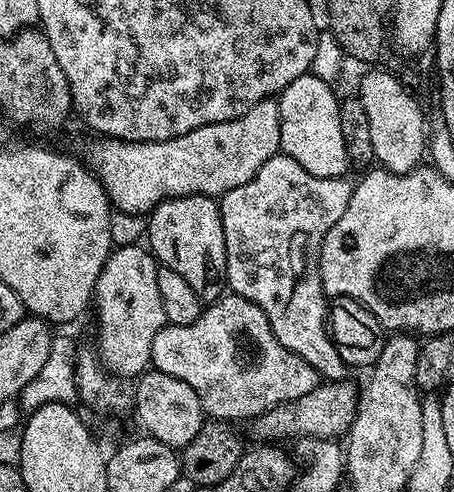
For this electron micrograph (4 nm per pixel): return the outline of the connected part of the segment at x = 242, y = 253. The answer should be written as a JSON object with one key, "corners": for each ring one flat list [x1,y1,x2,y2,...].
{"corners":[[285,154,273,156,257,173,253,173,253,181,245,181,245,185,237,185,237,189,227,191,218,200,221,213,221,225,225,233,225,269,227,270,226,286,230,294,240,295,265,313,277,341,285,345,297,357,301,357,324,380,346,380,349,368,345,360,337,353,335,342,329,334,327,312,328,300,323,294,323,286,319,280,317,260,319,247,323,239,341,221,341,213,345,213,345,205,349,205,349,197,353,186,352,180,344,177,313,177,293,157]]}

